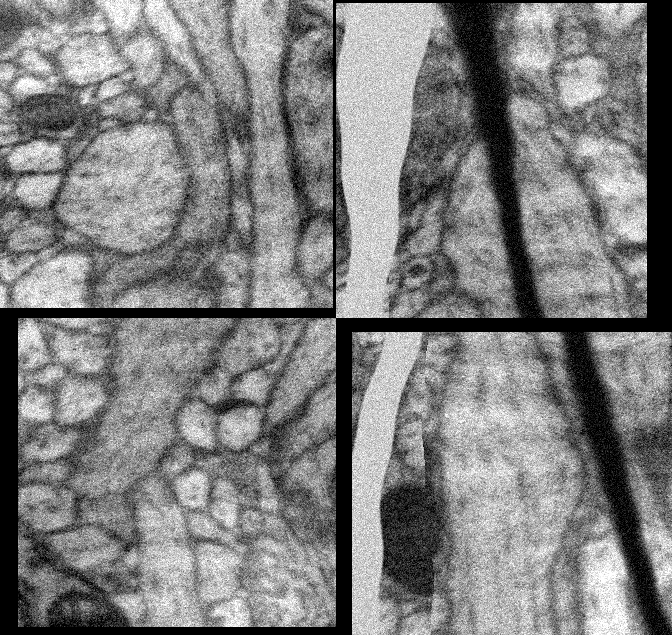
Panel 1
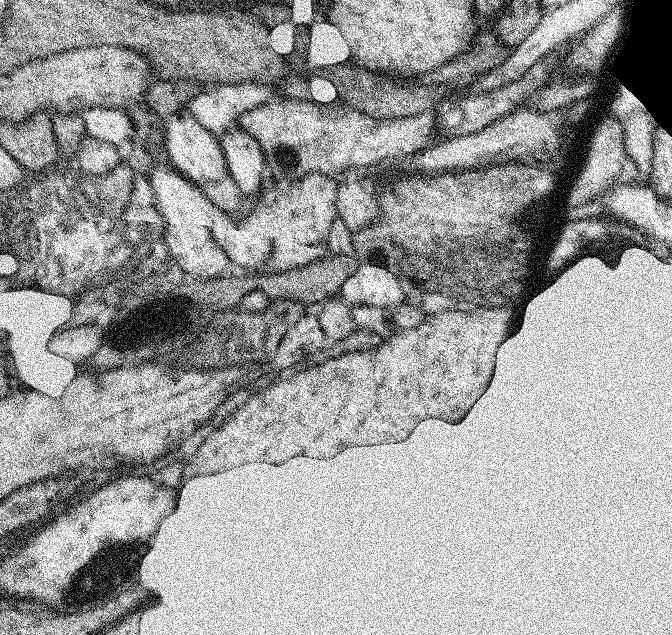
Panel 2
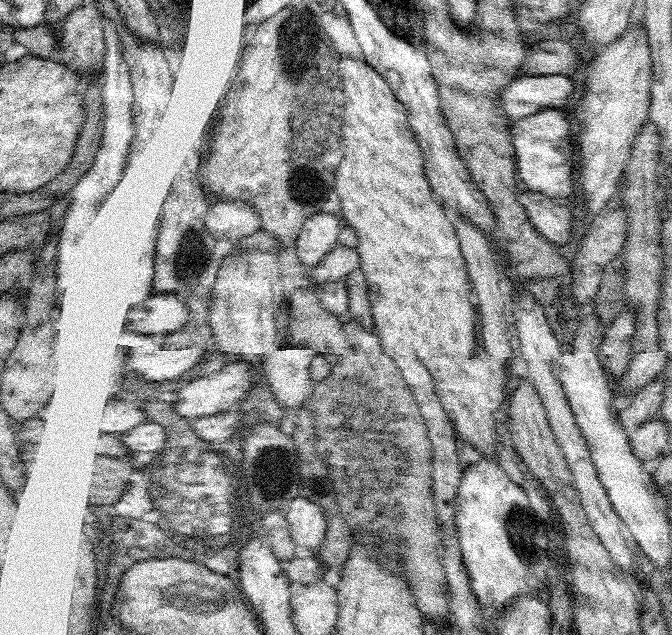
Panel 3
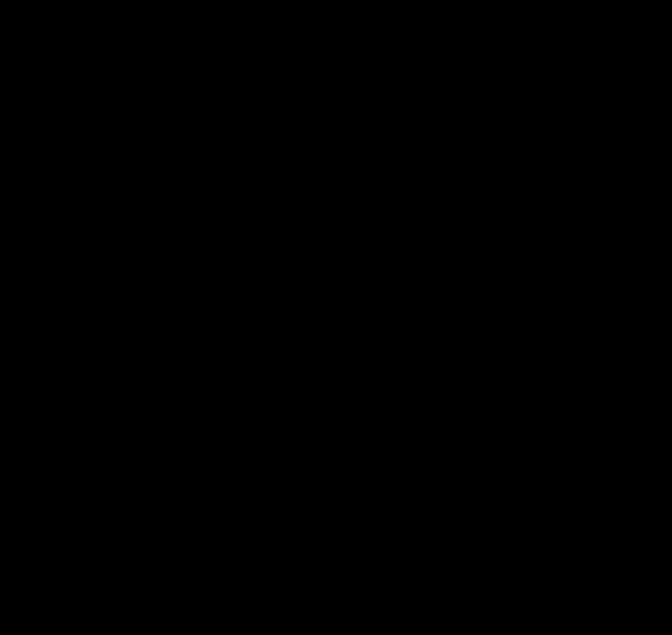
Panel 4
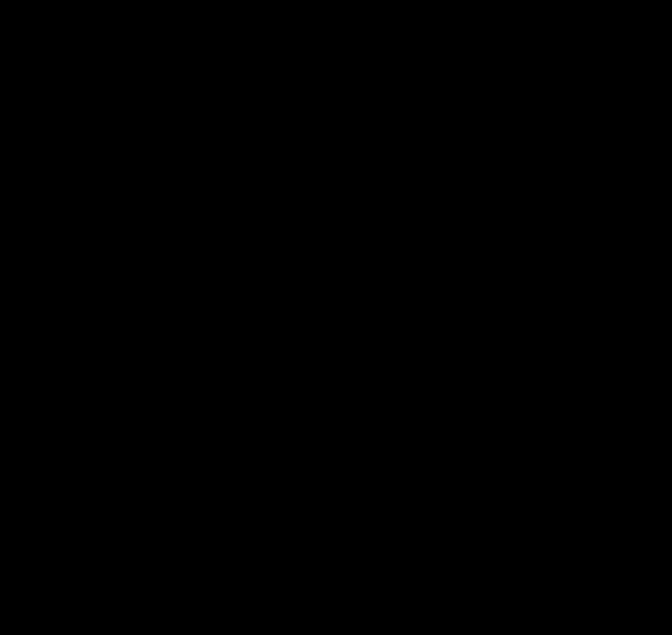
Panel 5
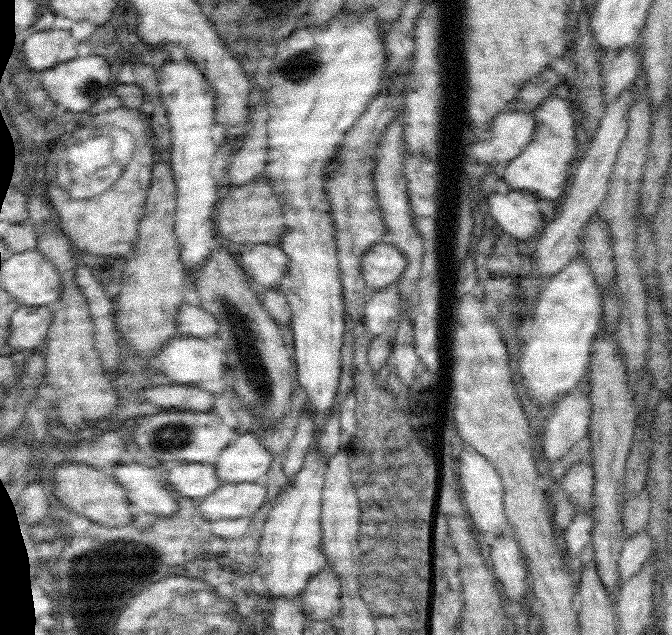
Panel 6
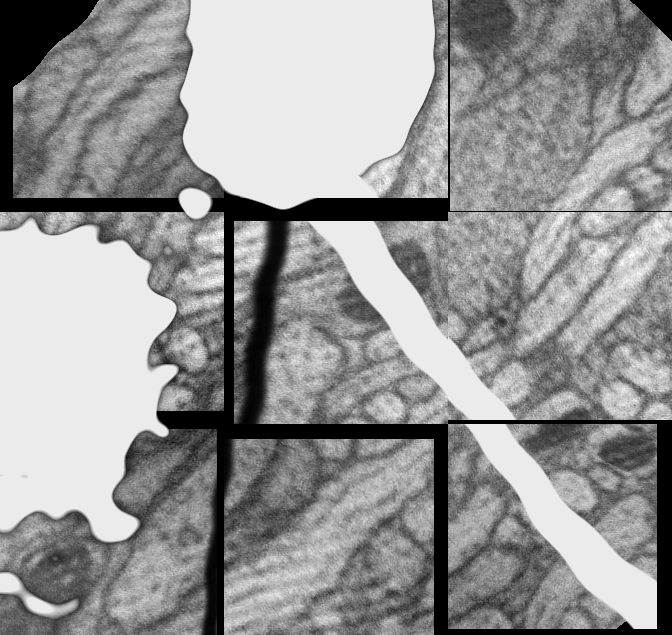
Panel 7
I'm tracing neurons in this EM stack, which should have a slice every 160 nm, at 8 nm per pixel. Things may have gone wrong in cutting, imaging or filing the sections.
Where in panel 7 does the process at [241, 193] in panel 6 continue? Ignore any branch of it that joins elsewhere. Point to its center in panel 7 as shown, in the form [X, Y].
[397, 562]

